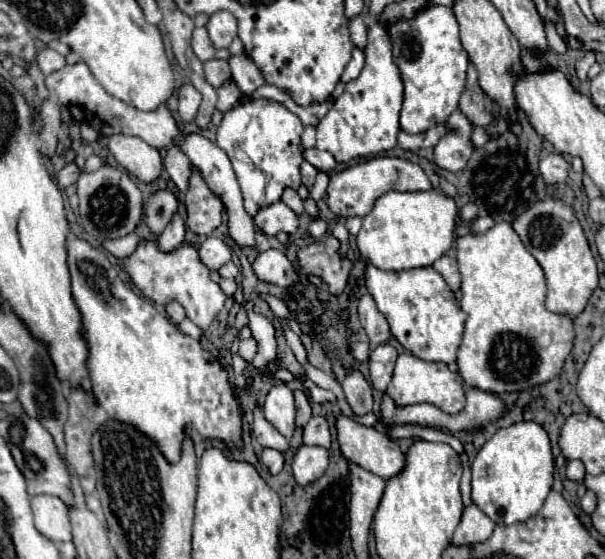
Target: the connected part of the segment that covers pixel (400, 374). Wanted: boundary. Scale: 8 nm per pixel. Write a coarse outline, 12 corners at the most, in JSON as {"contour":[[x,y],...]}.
{"contour":[[410,353],[386,393],[396,405],[464,409],[464,383],[444,363]]}

